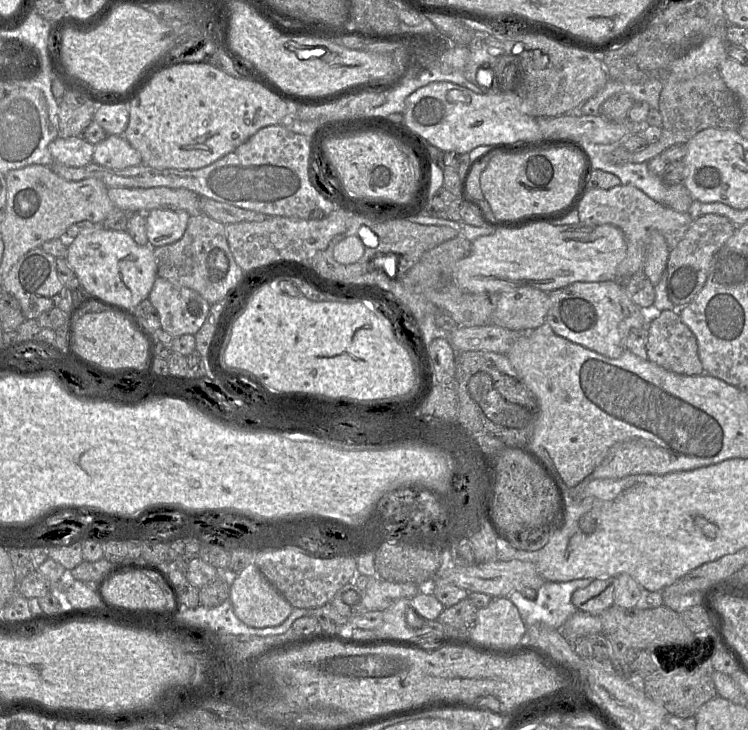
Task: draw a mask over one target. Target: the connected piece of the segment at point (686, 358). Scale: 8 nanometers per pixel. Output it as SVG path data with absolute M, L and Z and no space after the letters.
M678 310L650 313L646 349L647 359L665 370L686 376L704 374L704 368L698 354L696 337L682 322Z

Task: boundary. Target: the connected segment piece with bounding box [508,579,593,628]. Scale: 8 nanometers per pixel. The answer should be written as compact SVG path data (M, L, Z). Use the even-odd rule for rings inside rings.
M592 581L545 582L534 599L526 598L521 592L512 592L508 599L516 606L526 626L545 623L552 628L560 628L577 611L572 603L573 593L589 586Z

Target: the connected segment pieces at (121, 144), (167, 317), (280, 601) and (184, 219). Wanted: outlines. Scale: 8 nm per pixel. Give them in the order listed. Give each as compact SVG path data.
M108 135L95 145L93 163L114 170L122 170L142 163L141 154L123 135Z
M159 276L148 299L157 310L161 329L173 338L195 335L204 324L211 306L198 292L174 285Z
M255 561L242 570L231 585L230 600L235 615L246 625L254 628L273 627L282 624L292 613L292 605L265 578Z
M153 209L145 214L148 243L152 247L165 246L181 239L190 218L184 210Z

